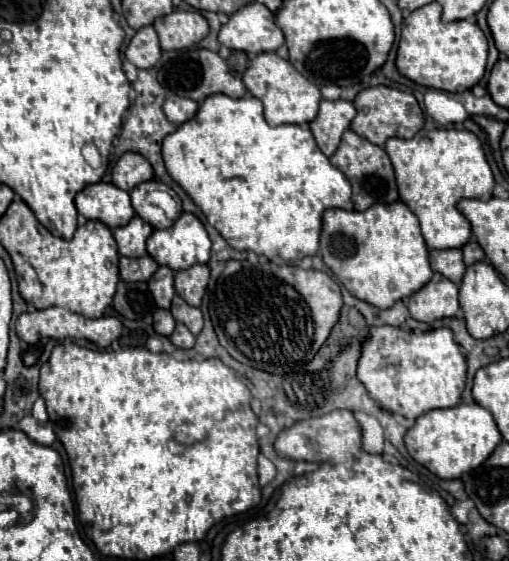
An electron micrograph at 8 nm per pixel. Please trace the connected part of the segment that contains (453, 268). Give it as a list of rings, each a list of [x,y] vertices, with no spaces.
[[[444,249],[444,251],[430,251],[430,265],[434,271],[442,273],[452,283],[460,285],[466,265],[462,261],[460,249]]]

